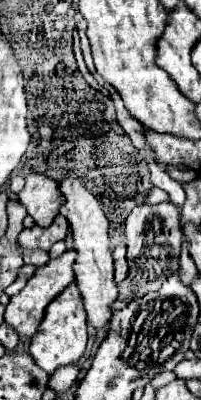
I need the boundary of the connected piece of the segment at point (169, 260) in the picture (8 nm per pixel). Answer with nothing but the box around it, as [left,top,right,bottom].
[118,202,184,302]

